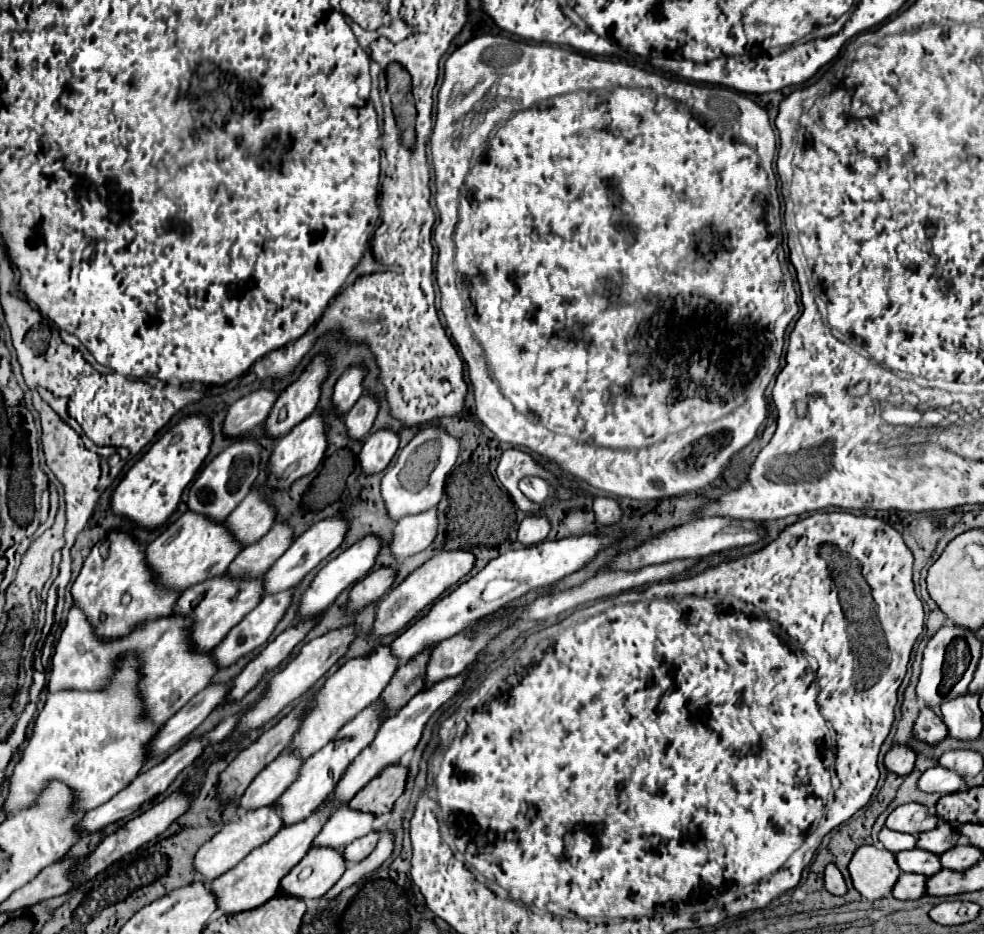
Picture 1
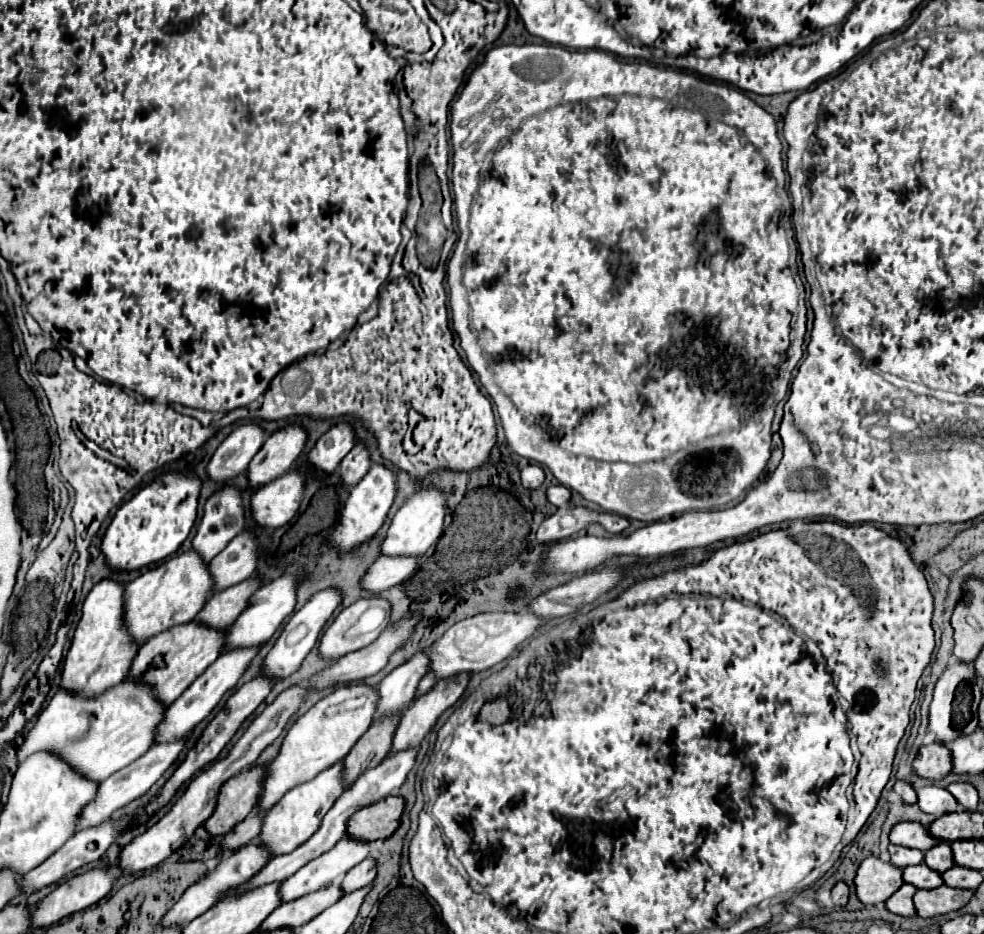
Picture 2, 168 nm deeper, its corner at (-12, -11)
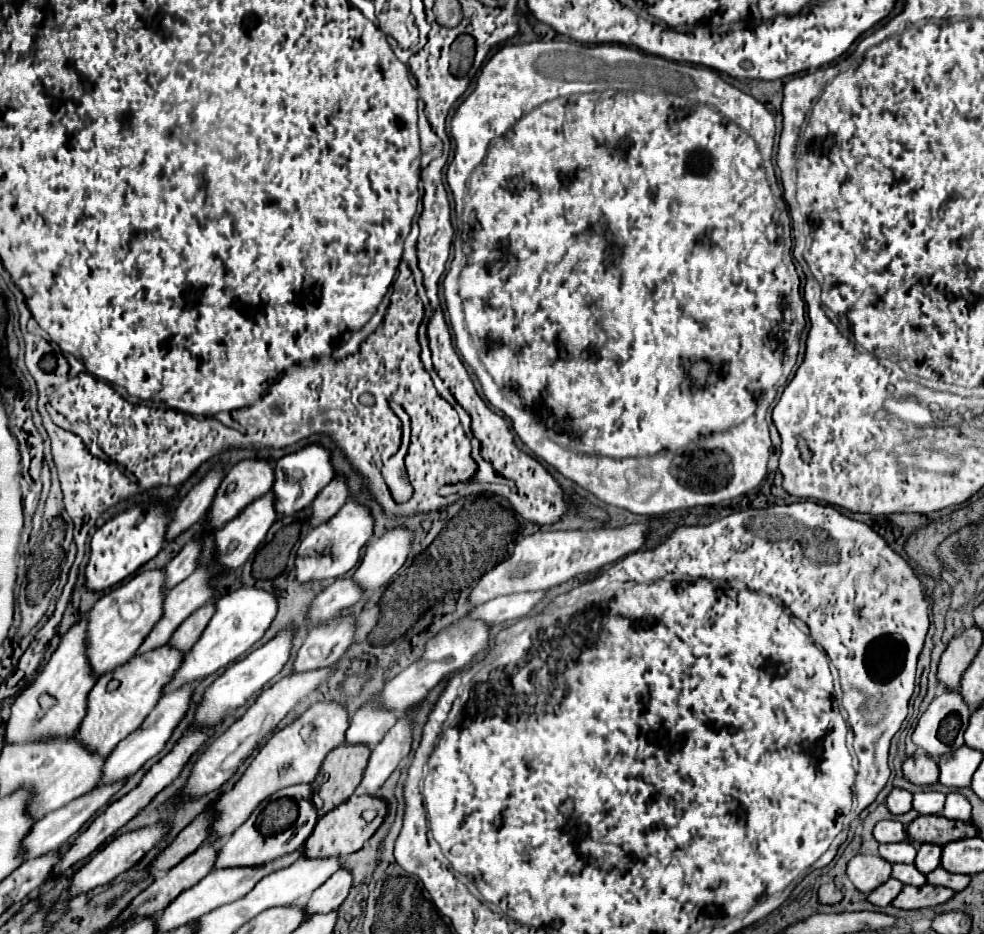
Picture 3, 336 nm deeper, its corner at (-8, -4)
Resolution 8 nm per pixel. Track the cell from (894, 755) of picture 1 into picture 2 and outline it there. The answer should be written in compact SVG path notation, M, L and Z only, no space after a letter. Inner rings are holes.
M897 780L897 782L895 782L895 786L893 786L893 790L903 798L903 802L905 802L905 804L915 804L915 802L917 802L917 794L915 794L915 790L913 790L907 782Z

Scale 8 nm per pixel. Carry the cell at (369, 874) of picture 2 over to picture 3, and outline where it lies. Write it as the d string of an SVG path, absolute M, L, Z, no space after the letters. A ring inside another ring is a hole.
M339 869L333 873L307 901L307 917L313 913L329 913L337 909L349 895L353 885L353 875L349 869Z

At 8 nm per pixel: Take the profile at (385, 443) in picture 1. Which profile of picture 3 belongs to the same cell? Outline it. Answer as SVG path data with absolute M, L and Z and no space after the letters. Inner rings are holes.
M349 499L329 521L317 525L311 529L305 539L301 541L297 549L297 559L295 559L295 569L297 569L297 579L307 583L307 581L321 581L321 579L335 579L345 573L349 573L357 561L359 561L359 551L365 543L373 539L373 515L371 509L357 499Z

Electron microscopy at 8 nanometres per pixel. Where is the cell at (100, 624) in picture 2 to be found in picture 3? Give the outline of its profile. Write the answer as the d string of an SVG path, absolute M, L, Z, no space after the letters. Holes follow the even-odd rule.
M81 617L61 639L57 651L53 653L51 661L45 665L45 669L39 673L39 677L13 701L11 705L11 717L7 721L5 739L7 743L17 743L25 739L43 739L43 737L55 737L55 735L69 735L75 733L81 725L85 713L87 713L87 695L97 683L97 677L93 675L93 667L87 657L87 617ZM47 693L55 697L55 705L49 705L49 709L43 711L41 695Z

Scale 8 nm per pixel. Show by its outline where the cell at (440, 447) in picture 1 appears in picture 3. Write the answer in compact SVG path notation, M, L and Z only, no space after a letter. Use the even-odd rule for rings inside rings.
M393 527L383 537L373 539L353 573L353 579L365 587L365 597L385 585L407 561L415 531L409 527Z

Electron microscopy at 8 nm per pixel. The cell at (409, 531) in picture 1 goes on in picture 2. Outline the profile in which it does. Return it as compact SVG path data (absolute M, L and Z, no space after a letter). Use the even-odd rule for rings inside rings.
M379 558L369 566L365 576L361 578L361 590L379 596L387 588L401 584L409 578L417 568L417 558Z

